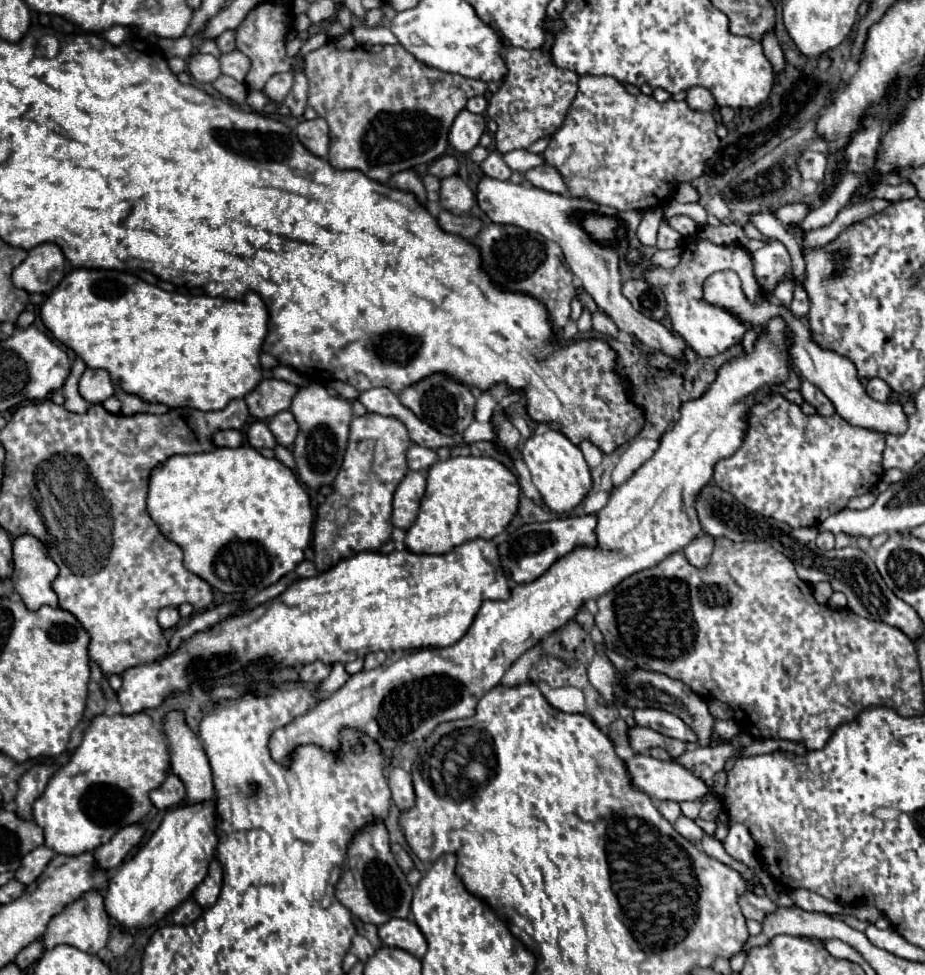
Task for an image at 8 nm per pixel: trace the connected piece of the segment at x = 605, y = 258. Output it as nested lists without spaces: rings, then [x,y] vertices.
[[[483,175],[477,183],[477,203],[485,211],[485,215],[497,225],[515,225],[559,243],[563,249],[563,257],[573,275],[581,281],[581,287],[591,293],[593,301],[607,317],[613,319],[619,331],[635,335],[635,339],[649,349],[663,351],[673,359],[683,359],[683,339],[673,331],[665,329],[659,321],[653,321],[635,311],[621,293],[619,261],[621,255],[627,253],[627,249],[631,247],[639,221],[643,219],[639,211],[617,211],[587,199],[573,199],[559,193],[543,191],[533,185],[515,185],[511,181],[499,181],[487,175]]]

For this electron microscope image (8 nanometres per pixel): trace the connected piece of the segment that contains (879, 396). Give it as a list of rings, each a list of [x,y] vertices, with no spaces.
[[[869,379],[865,389],[867,389],[867,395],[873,397],[875,401],[887,401],[891,395],[891,387],[883,379]]]

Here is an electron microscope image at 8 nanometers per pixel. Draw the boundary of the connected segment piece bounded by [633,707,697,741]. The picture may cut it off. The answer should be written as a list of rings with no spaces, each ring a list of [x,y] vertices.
[[[647,707],[647,709],[635,709],[635,721],[641,727],[649,727],[661,735],[681,739],[681,741],[697,741],[695,733],[673,713],[667,713],[663,709]]]

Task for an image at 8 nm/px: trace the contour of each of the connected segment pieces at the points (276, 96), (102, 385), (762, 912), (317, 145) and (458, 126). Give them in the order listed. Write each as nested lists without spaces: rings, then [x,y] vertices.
[[[277,73],[275,77],[271,77],[263,89],[263,93],[275,101],[275,103],[283,103],[283,99],[287,97],[287,93],[291,91],[293,85],[293,73]]]
[[[85,369],[79,381],[79,393],[89,403],[103,403],[115,393],[111,377],[105,369]]]
[[[749,891],[743,893],[743,897],[739,897],[739,907],[747,919],[755,919],[759,923],[767,913],[777,909],[777,905],[769,897],[757,897],[755,893],[749,893]]]
[[[315,117],[313,121],[301,121],[295,129],[299,141],[317,157],[327,155],[327,145],[329,145],[329,129],[327,121],[323,117]]]
[[[463,109],[449,131],[449,145],[461,153],[469,153],[477,143],[479,137],[485,131],[485,119],[483,115],[475,115],[467,109]]]

